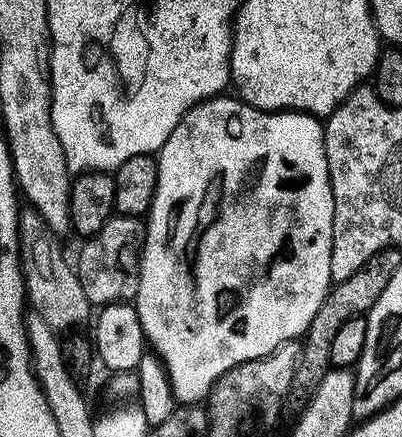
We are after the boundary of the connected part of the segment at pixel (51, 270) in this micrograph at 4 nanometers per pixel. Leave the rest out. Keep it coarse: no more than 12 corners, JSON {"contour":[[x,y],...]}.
{"contour":[[37,211],[19,222],[27,301],[53,331],[91,319],[75,267]]}

